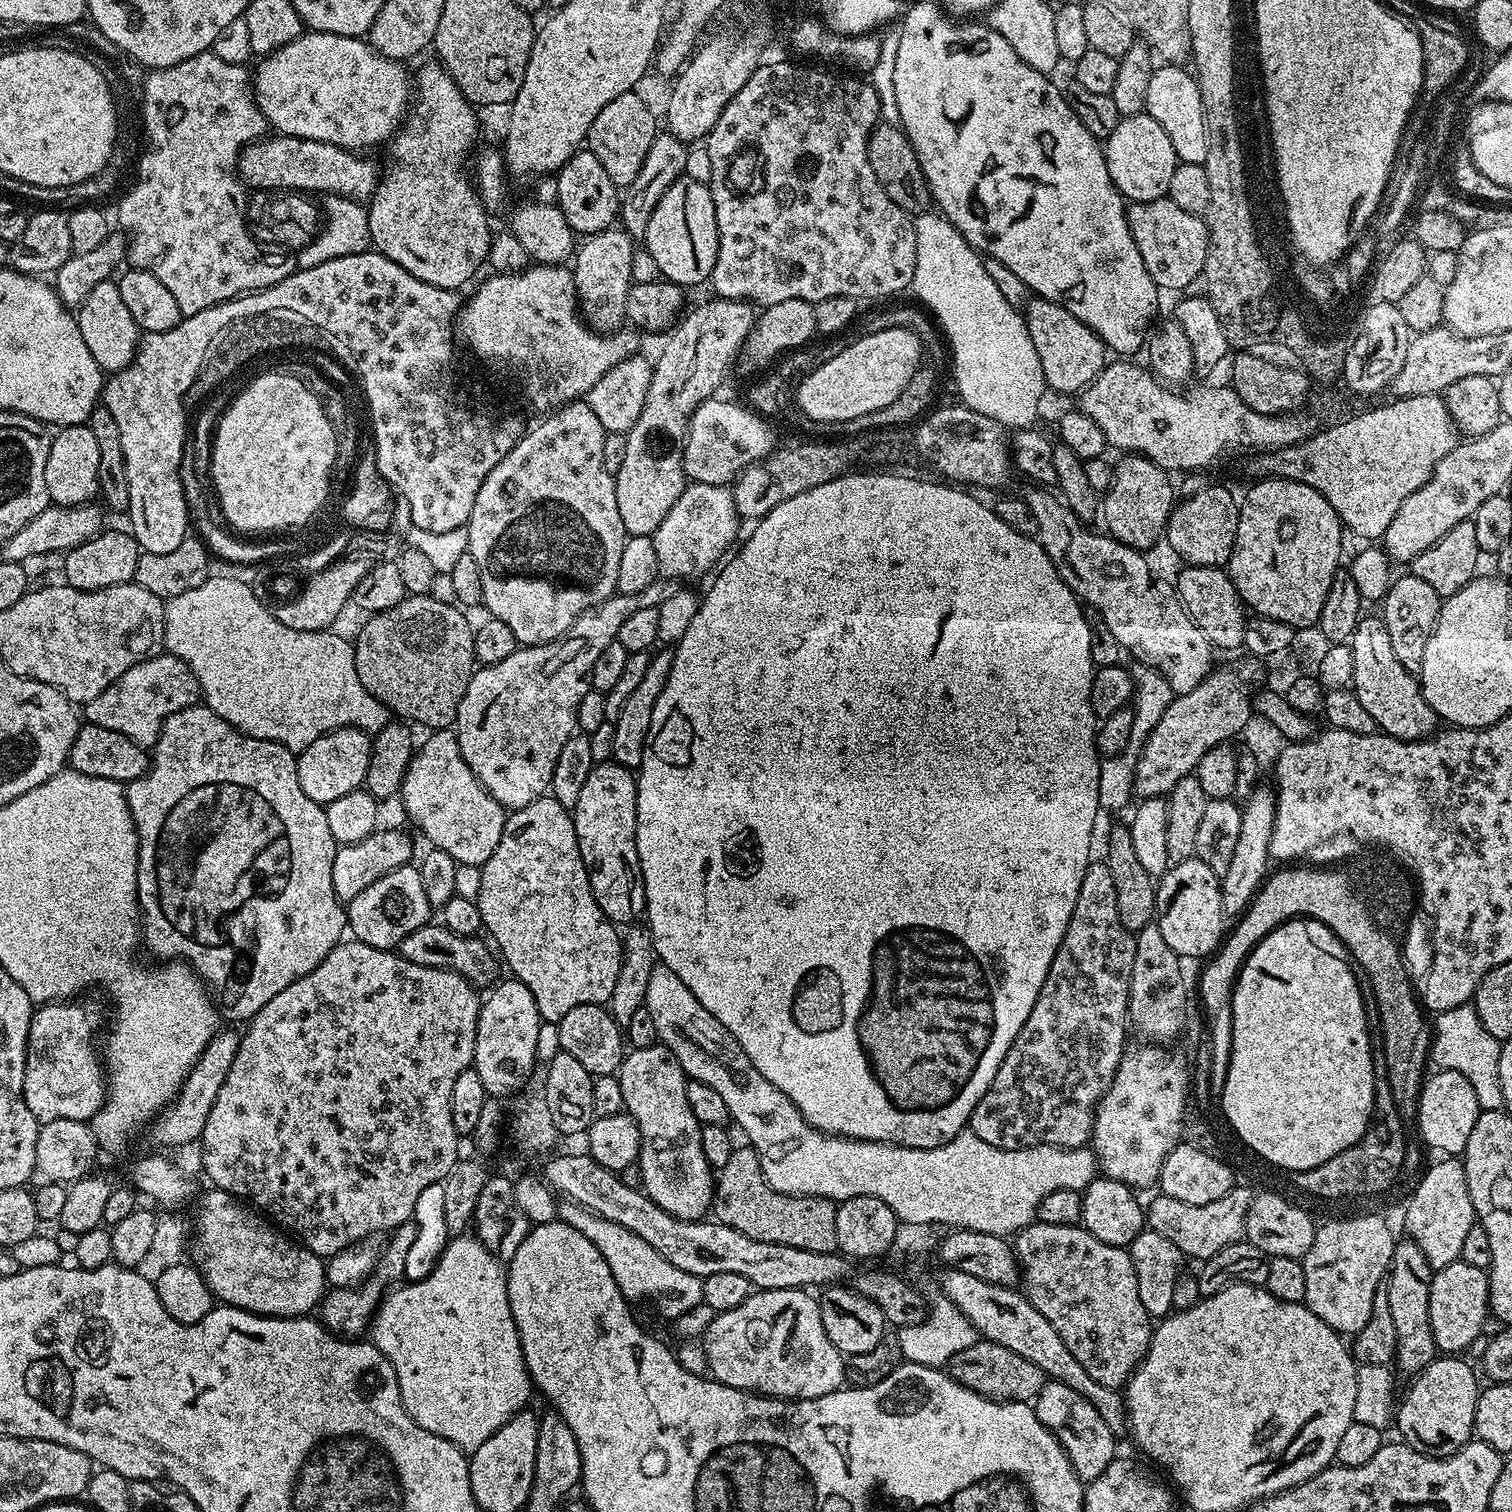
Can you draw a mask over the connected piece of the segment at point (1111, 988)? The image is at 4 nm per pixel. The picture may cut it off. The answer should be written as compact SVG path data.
M1107 862L1089 863L1086 874L1082 878L1082 890L1078 890L1078 902L1074 902L1074 914L1070 918L1070 926L1066 926L1066 934L1062 938L1062 942L1058 946L1058 954L1054 954L1054 962L1050 962L1050 970L1046 974L1046 982L1042 982L1042 990L1038 994L1038 998L1034 1002L1034 1010L1030 1010L1030 1018L1026 1018L1026 1022L1022 1026L1022 1030L1018 1030L1018 1034L1014 1038L1014 1042L1010 1046L1010 1050L1006 1050L1006 1058L1002 1058L1002 1066L998 1066L998 1074L994 1074L994 1082L990 1082L990 1086L986 1090L986 1094L982 1094L982 1098L978 1102L978 1106L974 1106L972 1111L972 1119L970 1121L970 1131L982 1138L982 1142L990 1142L990 1146L998 1146L999 1148L1033 1148L1034 1146L1042 1146L1049 1144L1050 1146L1058 1146L1059 1148L1082 1148L1091 1141L1092 1123L1096 1117L1096 1105L1104 1097L1104 1091L1110 1086L1110 1082L1114 1078L1114 1074L1120 1065L1120 1059L1124 1057L1126 1045L1124 1045L1124 1031L1129 1031L1128 1023L1128 995L1130 994L1130 974L1134 970L1134 950L1136 949L1136 938L1134 933L1126 930L1126 926L1122 926L1122 918L1118 918L1118 894L1114 894L1114 878L1110 874L1110 866Z

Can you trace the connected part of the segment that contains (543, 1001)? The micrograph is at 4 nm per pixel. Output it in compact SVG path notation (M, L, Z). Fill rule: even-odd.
M550 794L543 795L540 799L530 802L524 808L515 809L505 819L502 839L498 842L494 854L490 854L490 858L481 867L480 873L482 874L482 890L478 890L476 905L482 914L483 931L485 933L488 931L492 935L493 941L491 940L491 943L495 945L498 952L498 947L500 947L501 953L499 952L499 955L502 960L502 955L504 955L504 960L508 963L509 970L512 971L509 973L515 979L524 983L526 990L530 990L530 994L534 994L534 1006L538 1006L541 1021L559 1025L560 1020L566 1018L566 1014L570 1014L570 1010L574 1010L574 1006L586 1006L587 1004L607 1005L609 998L614 994L614 982L618 982L618 972L624 957L624 945L617 925L608 920L606 914L602 914L602 910L590 890L586 866L582 862L582 854L578 850L578 838L574 830L572 812L567 808L563 808Z

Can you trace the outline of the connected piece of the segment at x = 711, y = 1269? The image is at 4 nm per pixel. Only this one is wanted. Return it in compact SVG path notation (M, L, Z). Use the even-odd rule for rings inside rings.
M580 1152L546 1161L543 1181L554 1193L564 1195L571 1203L579 1204L595 1216L618 1222L618 1226L626 1226L626 1230L638 1234L646 1246L654 1246L654 1250L658 1250L658 1254L662 1254L670 1266L686 1270L686 1274L701 1278L710 1274L742 1274L742 1278L746 1278L756 1290L820 1290L825 1286L839 1285L847 1281L844 1279L848 1275L853 1275L853 1261L839 1251L798 1250L798 1246L758 1242L719 1222L708 1224L707 1219L683 1220L672 1216L655 1204L635 1183L627 1184L623 1175L598 1166L592 1156Z

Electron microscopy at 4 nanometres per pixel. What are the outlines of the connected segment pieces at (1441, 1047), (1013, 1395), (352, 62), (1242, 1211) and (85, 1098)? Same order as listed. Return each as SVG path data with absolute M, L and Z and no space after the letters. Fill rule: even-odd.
M1471 1003L1458 1006L1454 1010L1446 1010L1439 1013L1435 1020L1434 1031L1430 1036L1431 1063L1436 1063L1435 1067L1437 1069L1445 1068L1446 1070L1454 1070L1458 1074L1462 1074L1462 1078L1466 1078L1466 1082L1470 1082L1470 1086L1474 1086L1474 1094L1478 1094L1478 1102L1481 1109L1503 1109L1502 1086L1498 1078L1498 1058L1500 1057L1501 1041L1495 1040L1490 1034L1486 1034L1486 1026L1482 1026L1482 1022L1478 1022L1478 1014Z
M977 1338L974 1346L967 1350L958 1350L948 1359L946 1371L949 1376L957 1380L963 1388L974 1390L988 1400L999 1400L1014 1404L1027 1404L1035 1401L1046 1383L1046 1377L1034 1362L1014 1354L1007 1346L998 1346L998 1342L990 1342Z
M305 31L294 42L268 53L251 73L252 94L269 125L279 135L314 138L339 148L364 150L391 141L410 108L410 72L399 60L378 54L363 39Z
M1234 1186L1215 1202L1206 1202L1206 1206L1190 1206L1190 1202L1181 1202L1179 1198L1156 1194L1152 1201L1147 1201L1146 1224L1154 1234L1162 1234L1162 1238L1174 1242L1181 1257L1193 1256L1196 1262L1203 1262L1218 1254L1218 1250L1245 1239L1246 1214L1253 1195L1251 1187Z
M53 1002L39 1005L32 1013L26 1070L24 1071L24 1097L30 1114L38 1121L70 1118L91 1121L106 1099L106 1068L101 1053L92 1045L92 1031L100 1016L92 1004L80 1002Z

